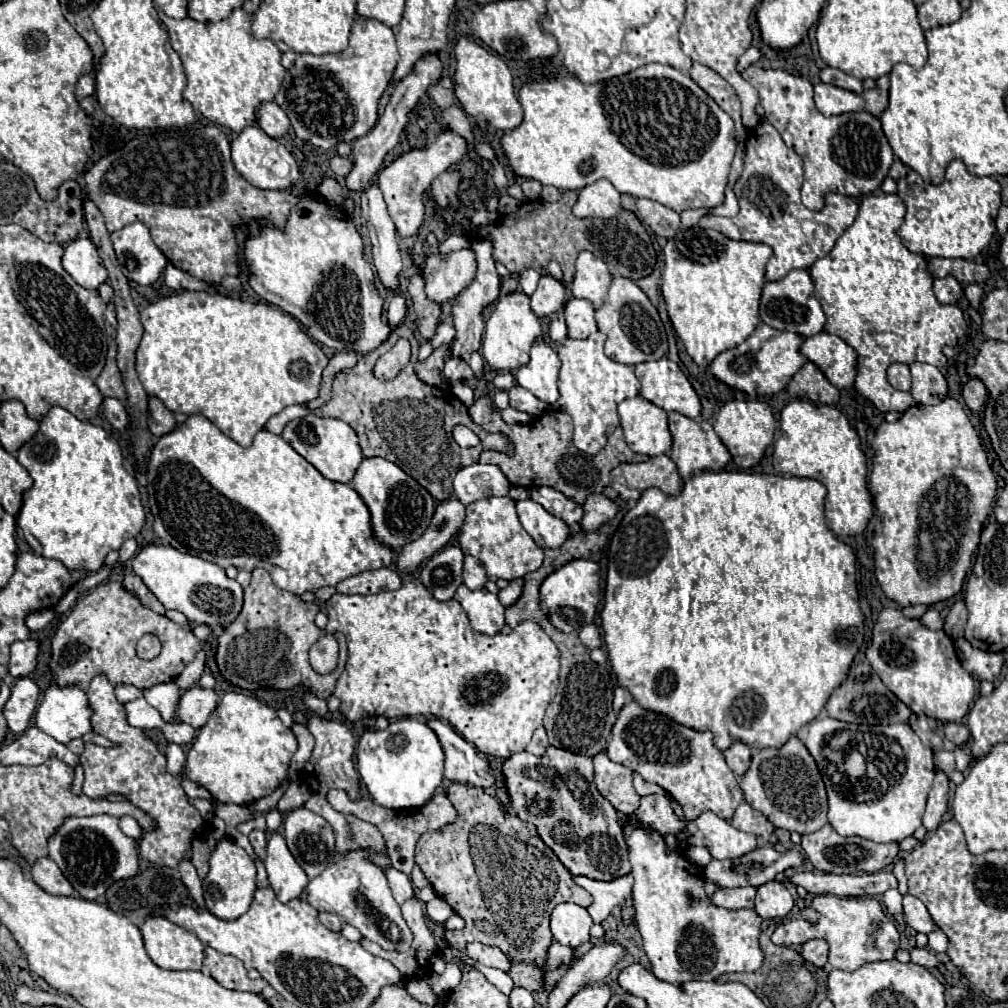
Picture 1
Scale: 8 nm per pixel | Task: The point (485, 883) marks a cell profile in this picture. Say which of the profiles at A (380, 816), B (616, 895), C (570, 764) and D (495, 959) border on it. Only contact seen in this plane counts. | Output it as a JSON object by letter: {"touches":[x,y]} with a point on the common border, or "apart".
{"A":{"touches":[437,829]},"B":{"touches":[584,889]},"C":{"touches":[544,841]},"D":{"touches":[493,946]}}

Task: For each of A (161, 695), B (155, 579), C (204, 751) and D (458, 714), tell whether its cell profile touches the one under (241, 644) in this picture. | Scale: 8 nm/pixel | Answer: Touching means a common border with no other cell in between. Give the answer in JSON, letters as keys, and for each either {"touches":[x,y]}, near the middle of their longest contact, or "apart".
{"A":"apart","B":{"touches":[238,612]},"C":{"touches":[244,691]},"D":{"touches":[346,658]}}

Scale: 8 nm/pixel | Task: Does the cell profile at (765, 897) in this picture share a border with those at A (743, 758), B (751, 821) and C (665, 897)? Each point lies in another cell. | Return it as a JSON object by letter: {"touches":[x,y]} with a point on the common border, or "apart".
{"A":"apart","B":"apart","C":{"touches":[758,913]}}

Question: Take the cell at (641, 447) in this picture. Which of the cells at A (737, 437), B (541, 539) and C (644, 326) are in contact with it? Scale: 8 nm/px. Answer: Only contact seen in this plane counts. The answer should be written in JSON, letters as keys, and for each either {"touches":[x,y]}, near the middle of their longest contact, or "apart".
{"A":"apart","B":"apart","C":"apart"}

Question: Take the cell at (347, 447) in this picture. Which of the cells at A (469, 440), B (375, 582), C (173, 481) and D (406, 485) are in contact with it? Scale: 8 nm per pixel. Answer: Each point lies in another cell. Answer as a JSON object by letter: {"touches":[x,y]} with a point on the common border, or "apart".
{"A":"apart","B":"apart","C":{"touches":[311,463]},"D":{"touches":[356,470]}}

